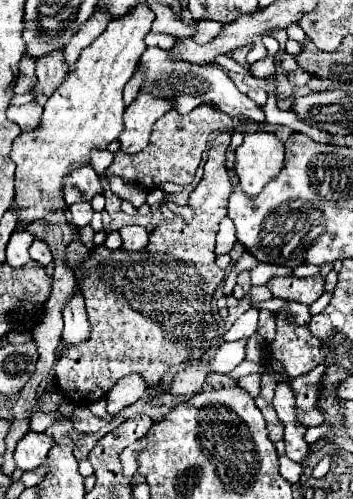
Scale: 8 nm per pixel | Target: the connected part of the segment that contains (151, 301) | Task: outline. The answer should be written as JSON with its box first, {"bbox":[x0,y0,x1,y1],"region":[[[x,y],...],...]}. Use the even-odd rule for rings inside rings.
{"bbox":[54,132,234,407],"region":[[[230,132],[219,134],[208,151],[204,177],[190,195],[190,205],[196,211],[196,217],[192,223],[184,223],[184,221],[170,223],[164,219],[150,233],[150,243],[146,245],[146,249],[138,253],[128,253],[124,249],[110,251],[104,245],[100,245],[100,247],[94,247],[92,249],[94,255],[82,263],[82,281],[78,285],[86,299],[90,337],[86,343],[80,343],[76,347],[66,347],[60,361],[54,367],[56,387],[69,401],[72,400],[72,403],[79,403],[79,399],[83,402],[73,404],[74,406],[87,407],[102,399],[117,381],[129,373],[142,375],[148,387],[158,385],[162,375],[172,365],[188,363],[192,357],[198,359],[198,353],[204,351],[200,343],[206,343],[204,331],[210,331],[210,333],[216,331],[216,321],[212,317],[210,301],[218,283],[222,283],[226,271],[222,271],[216,265],[214,239],[216,239],[220,219],[226,217],[228,197],[234,189],[224,169],[224,153],[230,144],[231,135]]]}

